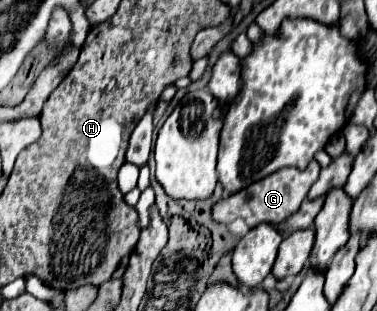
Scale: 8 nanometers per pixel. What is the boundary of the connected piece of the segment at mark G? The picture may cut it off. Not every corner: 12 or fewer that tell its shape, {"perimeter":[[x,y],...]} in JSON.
{"perimeter":[[279,169],[221,199],[213,217],[253,229],[291,217],[319,177]]}

